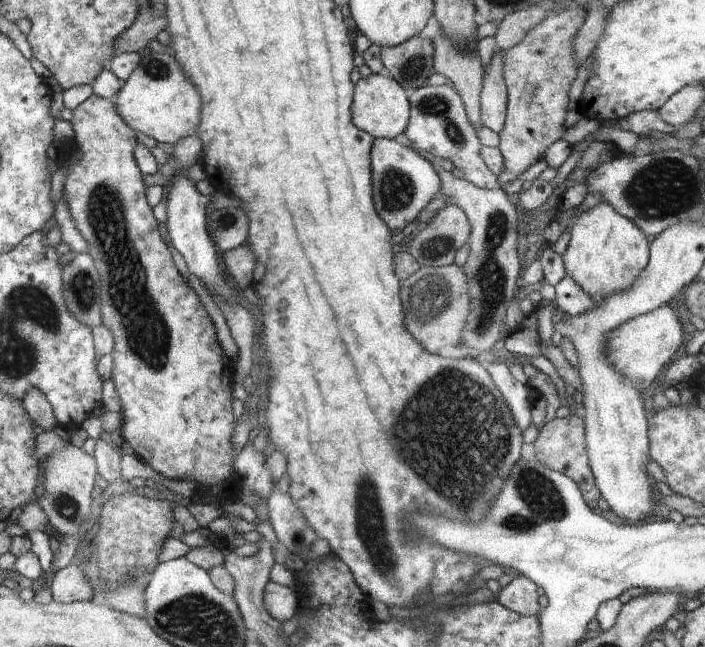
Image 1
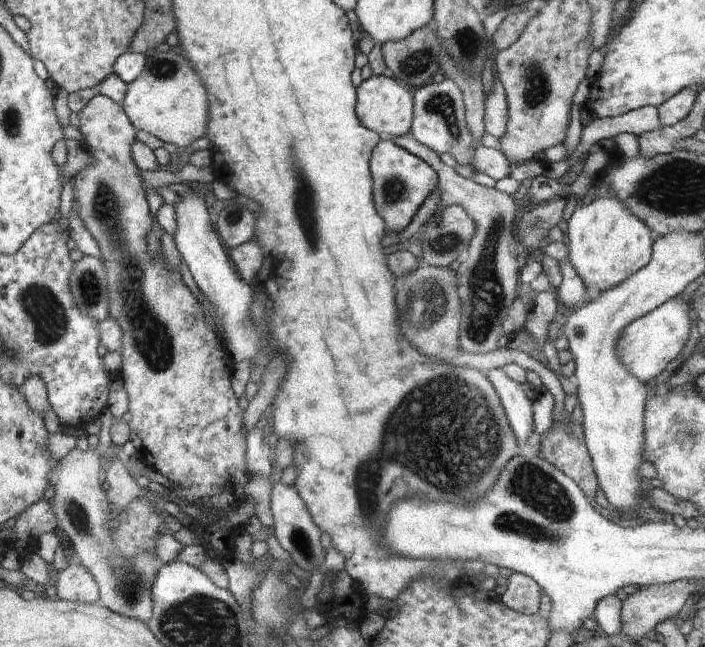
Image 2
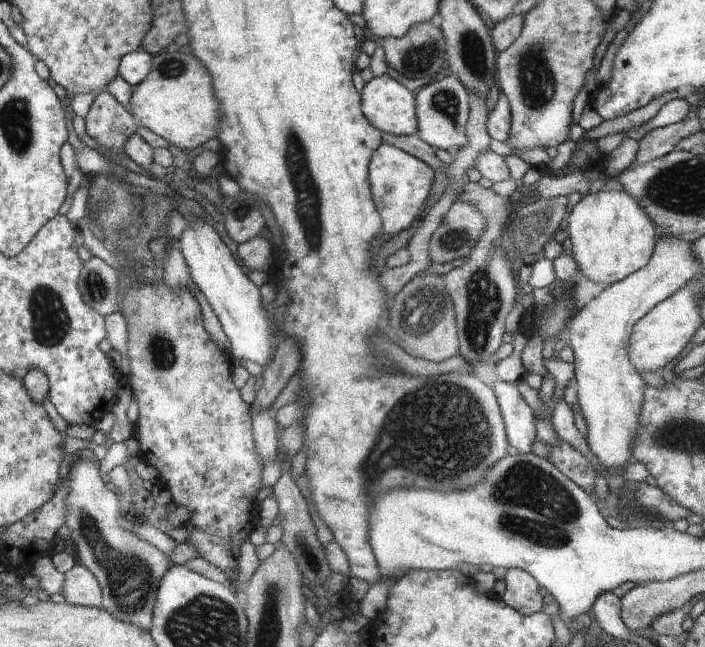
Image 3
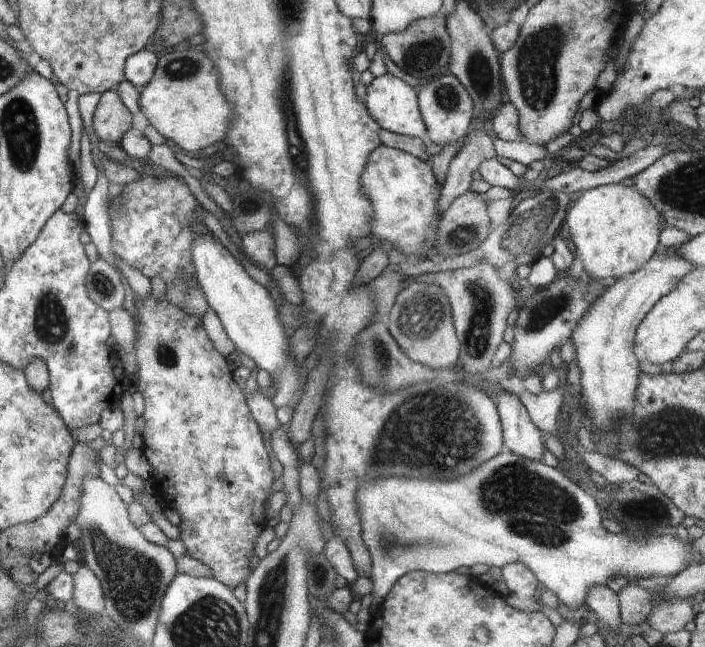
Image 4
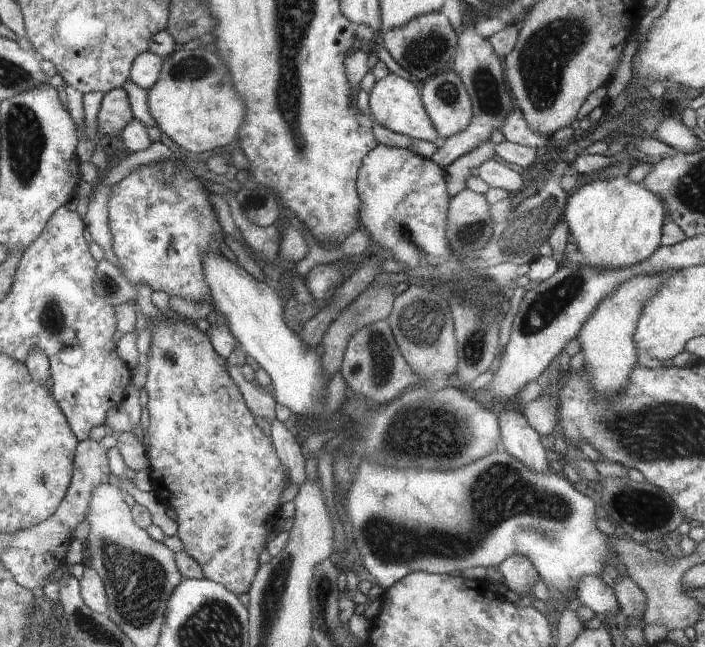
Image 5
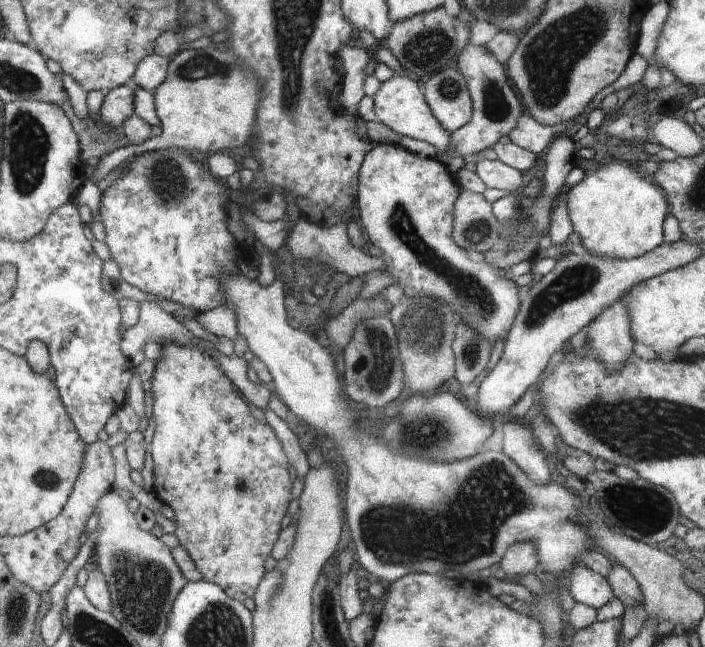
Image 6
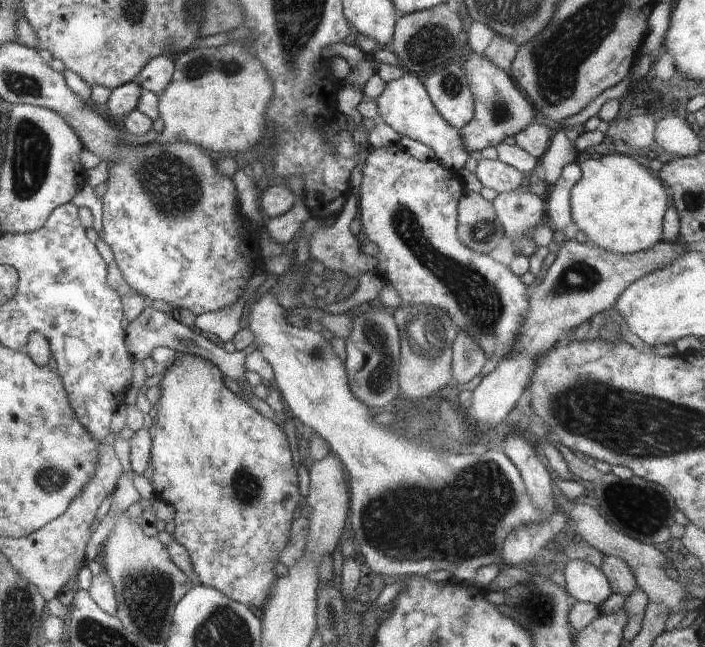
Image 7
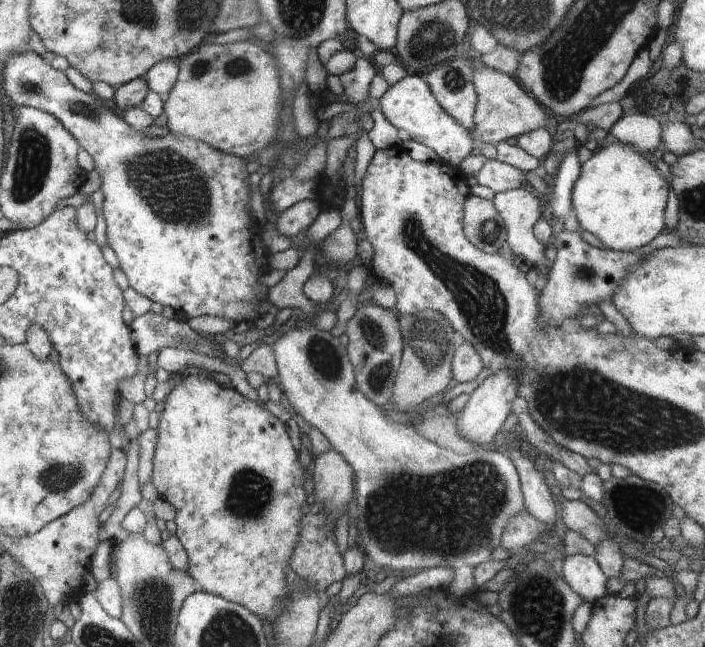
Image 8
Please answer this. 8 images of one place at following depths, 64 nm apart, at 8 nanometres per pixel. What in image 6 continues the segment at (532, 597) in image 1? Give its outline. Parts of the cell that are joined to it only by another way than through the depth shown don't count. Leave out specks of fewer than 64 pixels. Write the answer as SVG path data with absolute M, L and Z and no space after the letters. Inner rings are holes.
M530 542L512 544L502 556L500 564L506 575L512 576L512 578L539 573L538 554Z

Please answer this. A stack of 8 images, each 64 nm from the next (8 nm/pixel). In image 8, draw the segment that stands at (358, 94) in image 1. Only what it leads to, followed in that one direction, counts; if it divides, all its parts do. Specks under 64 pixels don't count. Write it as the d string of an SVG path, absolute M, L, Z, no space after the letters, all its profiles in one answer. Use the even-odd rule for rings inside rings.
M406 75L402 80L389 85L380 99L380 110L386 120L398 130L406 130L410 139L429 146L440 161L451 167L461 166L474 147L471 132L462 128L439 104L430 92L423 77Z

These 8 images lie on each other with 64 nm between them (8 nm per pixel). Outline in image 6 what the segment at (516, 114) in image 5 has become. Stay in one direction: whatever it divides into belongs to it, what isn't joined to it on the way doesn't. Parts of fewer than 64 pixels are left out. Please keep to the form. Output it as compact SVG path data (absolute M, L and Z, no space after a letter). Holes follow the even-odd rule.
M594 110L584 112L572 120L555 126L539 124L536 120L532 119L532 116L527 111L524 111L520 114L516 126L508 132L508 136L513 144L524 148L524 150L530 150L532 154L538 156L547 151L556 134L565 132L571 124L578 124L581 128L583 124L587 124L588 117Z

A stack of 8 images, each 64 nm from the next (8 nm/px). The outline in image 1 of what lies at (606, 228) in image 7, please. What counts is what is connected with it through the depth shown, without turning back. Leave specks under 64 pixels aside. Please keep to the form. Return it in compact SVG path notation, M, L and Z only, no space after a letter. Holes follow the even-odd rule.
M604 201L588 212L576 213L570 222L569 243L561 256L567 276L597 303L630 290L649 261L647 236Z

